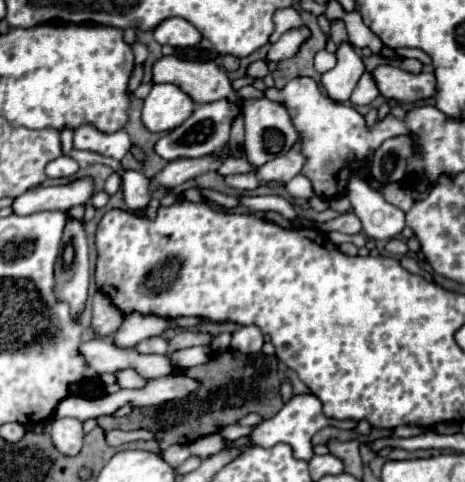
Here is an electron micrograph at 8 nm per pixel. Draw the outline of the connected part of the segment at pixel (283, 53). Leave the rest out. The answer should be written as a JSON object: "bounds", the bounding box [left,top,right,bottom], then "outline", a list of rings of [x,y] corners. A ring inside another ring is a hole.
{"bounds":[267,26,311,60],"outline":[[[299,26],[299,28],[287,30],[275,44],[271,44],[267,60],[287,60],[287,58],[293,58],[299,52],[301,44],[309,36],[311,36],[311,30],[307,26]]]}

